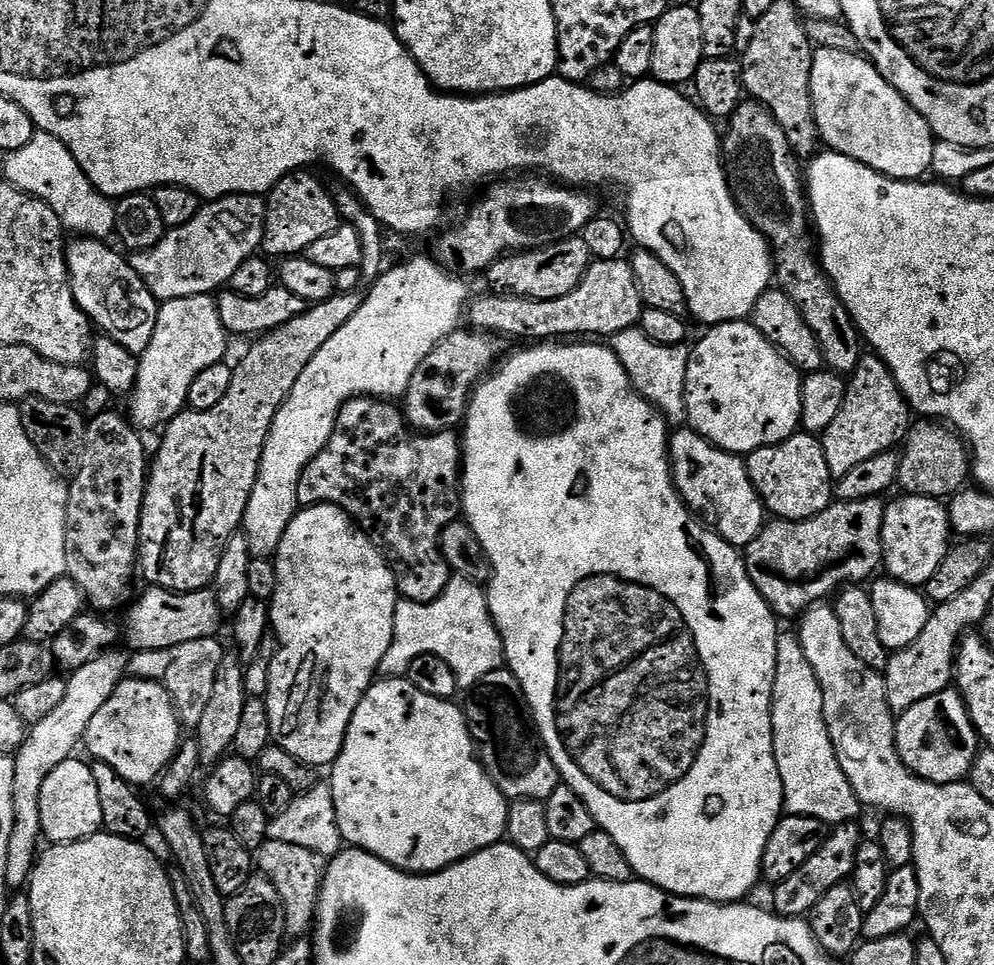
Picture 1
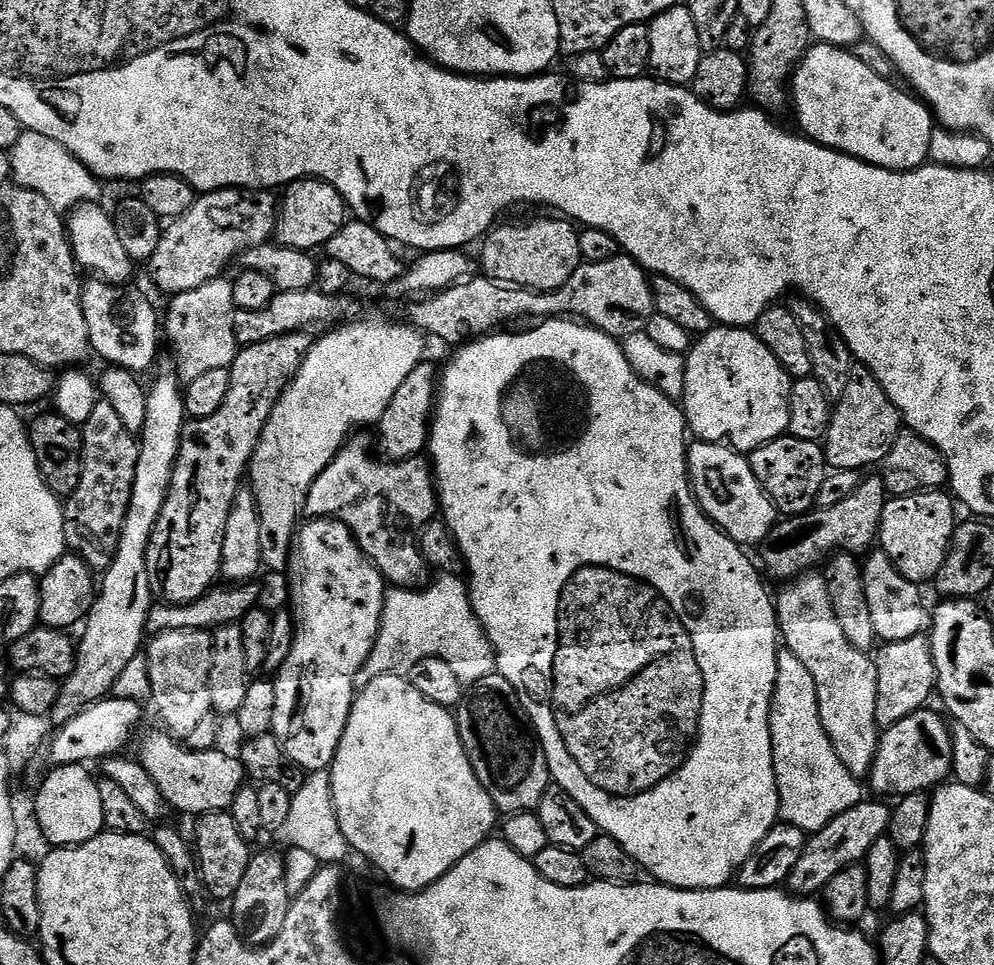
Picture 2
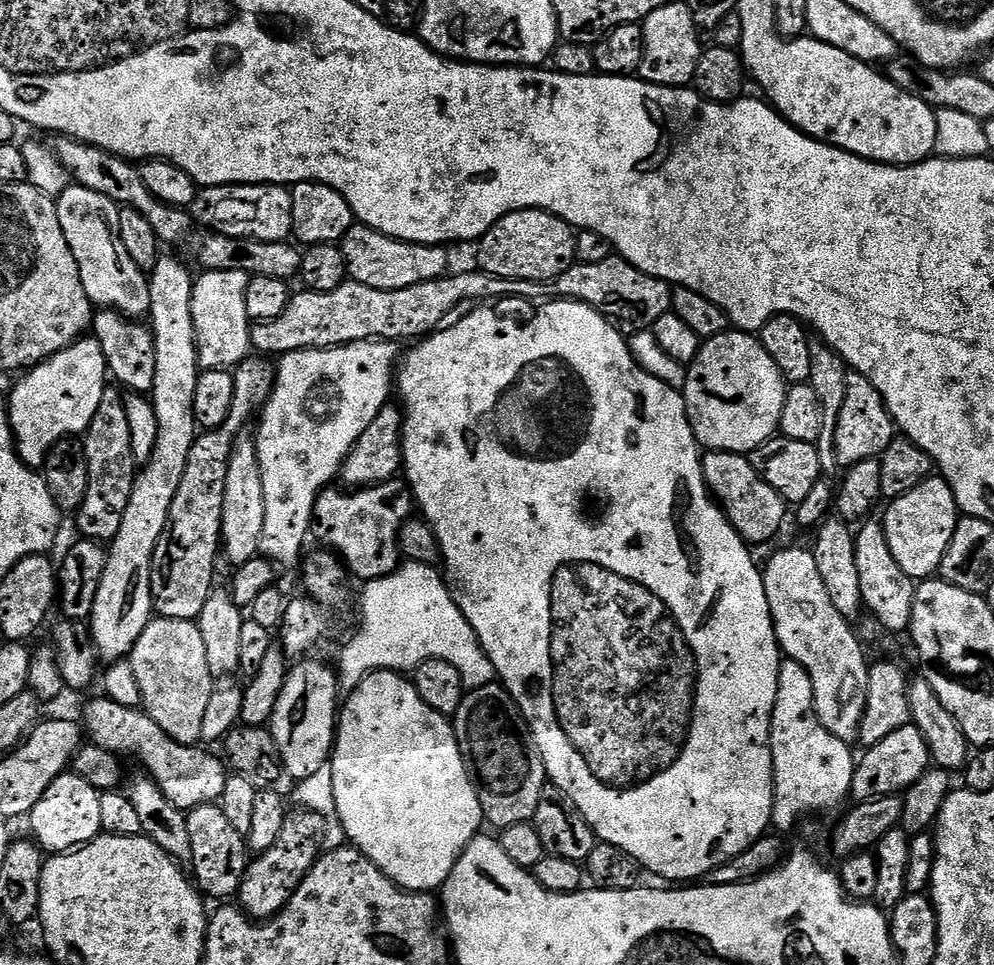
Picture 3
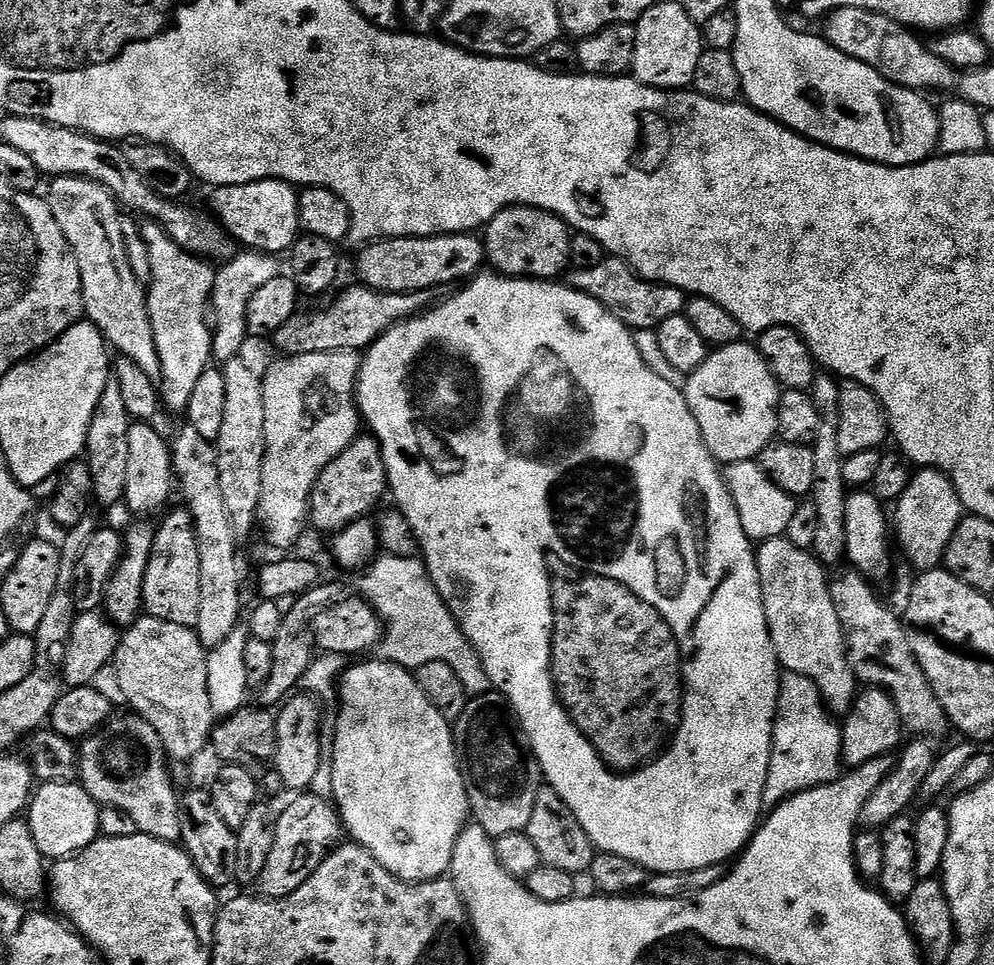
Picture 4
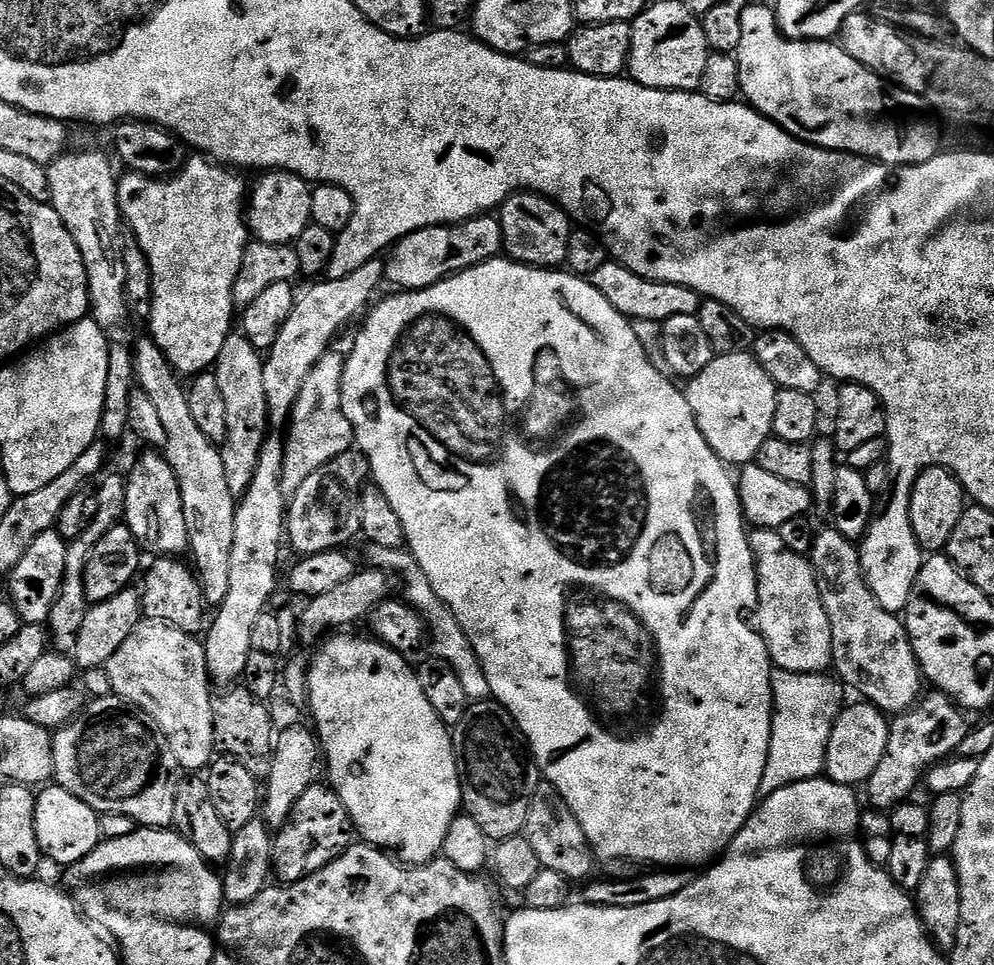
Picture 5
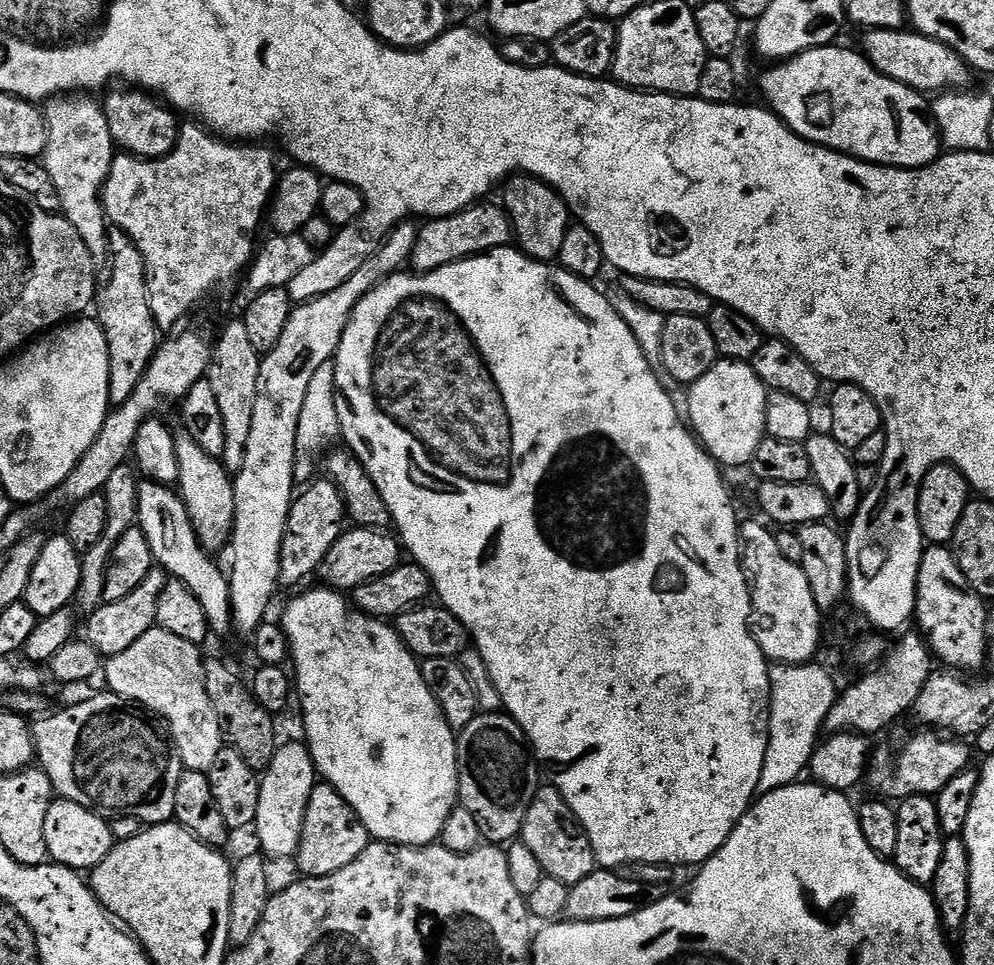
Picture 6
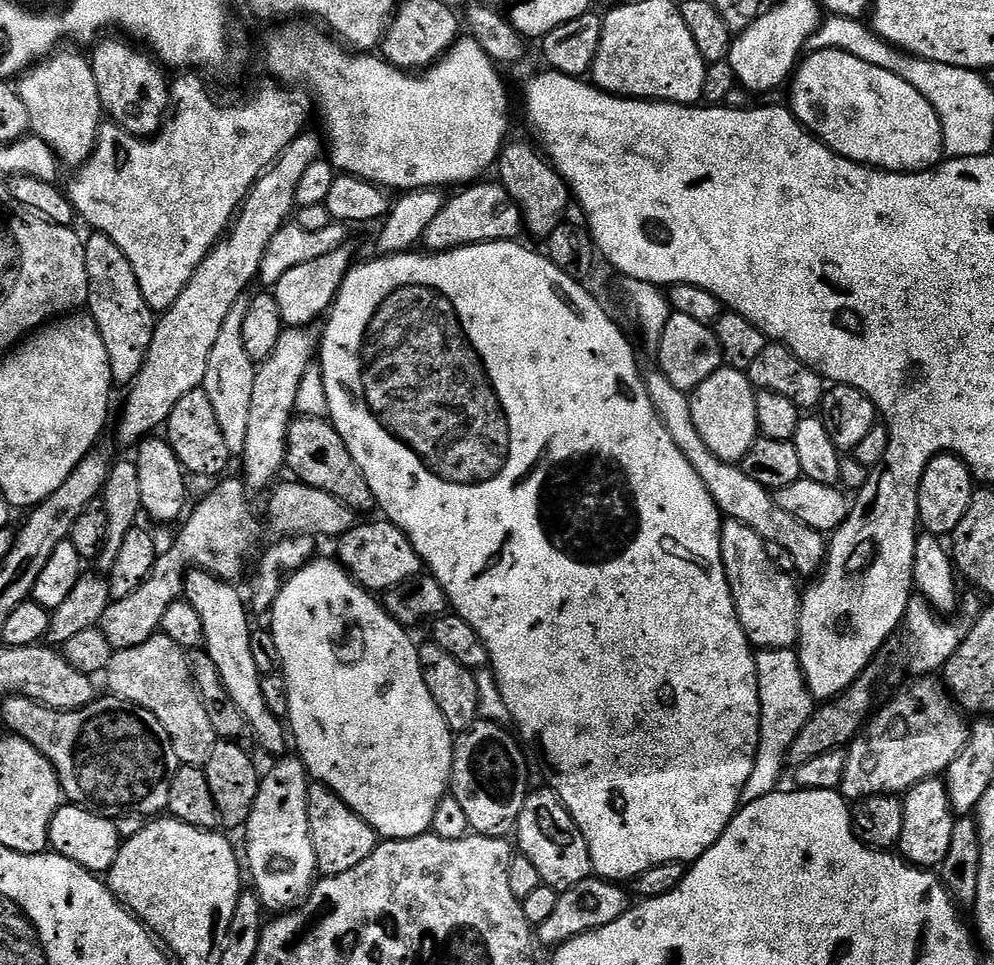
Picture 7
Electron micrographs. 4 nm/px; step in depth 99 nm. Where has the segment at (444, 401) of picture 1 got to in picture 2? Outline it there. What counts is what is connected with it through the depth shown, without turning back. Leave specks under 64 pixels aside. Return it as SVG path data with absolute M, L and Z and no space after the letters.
M422 362L410 374L406 374L406 382L398 386L398 394L390 398L390 406L386 406L386 414L382 414L380 423L375 425L374 444L379 455L385 461L410 460L419 457L427 449L429 424L434 415L434 405L438 392L438 368L429 362Z

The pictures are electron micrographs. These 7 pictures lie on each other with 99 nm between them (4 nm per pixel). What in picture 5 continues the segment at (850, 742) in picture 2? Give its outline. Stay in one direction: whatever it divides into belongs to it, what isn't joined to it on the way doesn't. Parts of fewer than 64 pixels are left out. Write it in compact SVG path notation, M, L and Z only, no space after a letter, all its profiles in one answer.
M757 528L751 533L752 557L756 559L756 585L758 586L758 631L768 647L768 657L782 672L827 673L832 668L832 635L830 618L826 618L826 606L818 594L816 572L808 556L799 556L782 542L779 531L771 528Z

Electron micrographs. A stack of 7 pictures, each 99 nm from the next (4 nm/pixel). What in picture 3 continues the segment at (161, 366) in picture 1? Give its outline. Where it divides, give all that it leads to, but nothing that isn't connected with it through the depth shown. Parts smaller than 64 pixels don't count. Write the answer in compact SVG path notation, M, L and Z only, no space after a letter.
M226 270L225 272L204 272L195 277L192 286L192 322L196 327L196 357L200 360L201 369L223 368L235 369L236 365L249 359L252 348L252 330L246 314L246 286L250 277L242 270Z

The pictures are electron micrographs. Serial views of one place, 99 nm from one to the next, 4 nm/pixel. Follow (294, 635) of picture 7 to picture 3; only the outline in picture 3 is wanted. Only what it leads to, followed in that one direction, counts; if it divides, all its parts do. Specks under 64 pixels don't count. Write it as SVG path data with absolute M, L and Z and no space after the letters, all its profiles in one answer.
M387 670L369 672L368 677L356 689L347 693L345 700L348 701L345 704L343 701L338 712L336 743L330 753L334 776L334 799L337 802L340 825L345 828L345 834L351 847L359 850L366 858L370 858L370 862L374 862L374 866L378 866L378 870L382 870L382 874L386 874L399 888L405 888L408 892L435 893L443 889L448 875L454 870L456 860L464 853L469 842L476 839L483 829L480 827L485 827L486 824L476 787L472 785L472 777L468 774L468 768L464 764L460 747L456 741L456 729L450 723L449 717L430 710L430 706L422 702L411 679L405 678L398 672Z

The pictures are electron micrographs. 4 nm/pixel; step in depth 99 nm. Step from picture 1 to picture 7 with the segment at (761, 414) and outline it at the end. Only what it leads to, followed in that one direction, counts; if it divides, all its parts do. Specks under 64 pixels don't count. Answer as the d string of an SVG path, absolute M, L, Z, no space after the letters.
M727 366L710 374L710 378L706 378L706 382L702 382L702 386L698 386L691 393L694 426L702 442L710 446L710 450L719 460L739 465L744 455L756 445L760 436L756 393L757 389L748 380L747 371Z

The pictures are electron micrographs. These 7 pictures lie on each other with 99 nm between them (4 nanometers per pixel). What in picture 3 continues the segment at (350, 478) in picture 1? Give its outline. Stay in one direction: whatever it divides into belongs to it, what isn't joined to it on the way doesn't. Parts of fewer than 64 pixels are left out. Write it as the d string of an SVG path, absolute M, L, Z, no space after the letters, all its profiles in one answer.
M393 478L385 482L385 484L373 484L367 488L343 491L339 492L336 486L329 486L316 497L311 527L315 539L317 536L324 543L321 545L331 549L345 569L351 575L353 572L360 579L360 582L377 580L383 576L388 576L391 572L396 571L402 563L398 545L402 526L414 512L411 488L408 487L403 479Z

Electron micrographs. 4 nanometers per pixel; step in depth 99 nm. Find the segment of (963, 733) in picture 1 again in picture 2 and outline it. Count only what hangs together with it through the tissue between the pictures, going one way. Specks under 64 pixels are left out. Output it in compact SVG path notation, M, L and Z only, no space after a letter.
M925 706L881 731L870 773L874 791L899 798L911 792L928 792L952 776L952 734L949 725L944 725L945 717L930 709Z

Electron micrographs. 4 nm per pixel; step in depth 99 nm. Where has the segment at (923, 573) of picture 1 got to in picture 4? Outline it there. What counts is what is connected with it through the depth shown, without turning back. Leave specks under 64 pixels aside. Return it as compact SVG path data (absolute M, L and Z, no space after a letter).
M920 468L917 473L909 479L906 490L895 501L894 536L899 551L901 548L908 555L916 570L931 570L943 565L950 538L954 538L954 530L958 530L966 509L948 473L938 468Z

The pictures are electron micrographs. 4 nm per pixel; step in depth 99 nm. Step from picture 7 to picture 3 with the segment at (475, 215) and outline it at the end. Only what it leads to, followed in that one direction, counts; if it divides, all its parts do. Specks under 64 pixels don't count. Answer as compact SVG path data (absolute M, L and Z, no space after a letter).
M359 222L353 223L352 229L339 241L339 246L346 258L348 279L356 280L362 286L374 286L374 290L406 290L406 286L436 280L449 271L447 247L407 244Z

